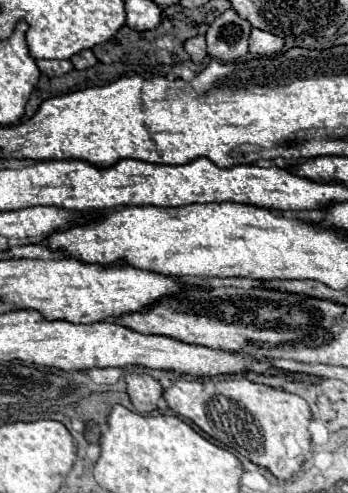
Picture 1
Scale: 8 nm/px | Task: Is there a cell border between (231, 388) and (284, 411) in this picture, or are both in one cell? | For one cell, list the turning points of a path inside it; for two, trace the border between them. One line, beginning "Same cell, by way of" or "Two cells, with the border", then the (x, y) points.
Same cell, by way of (254, 407)

